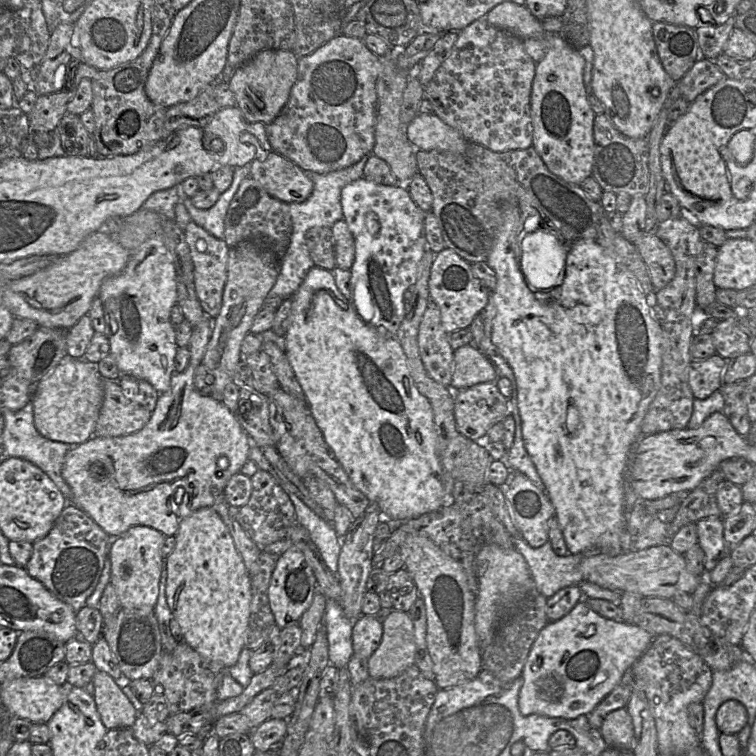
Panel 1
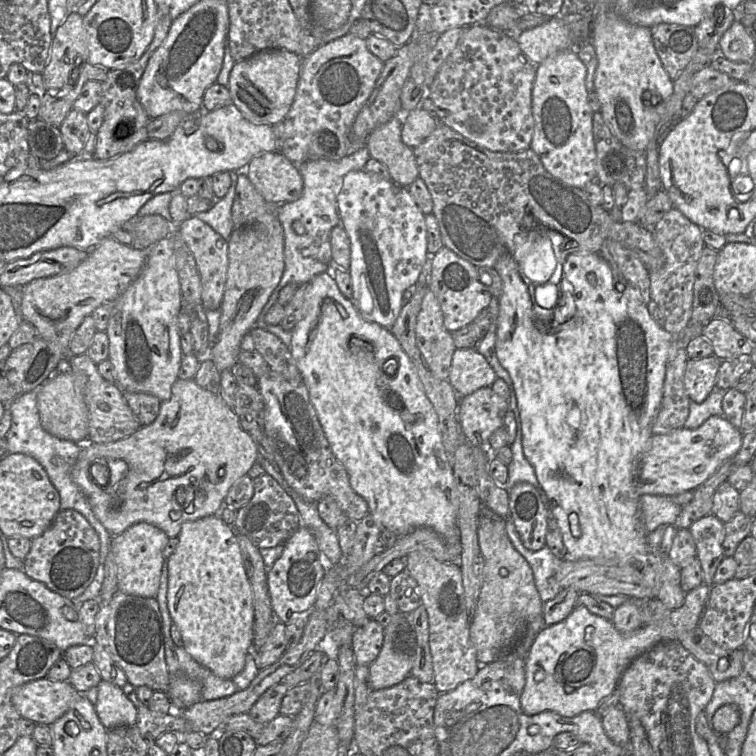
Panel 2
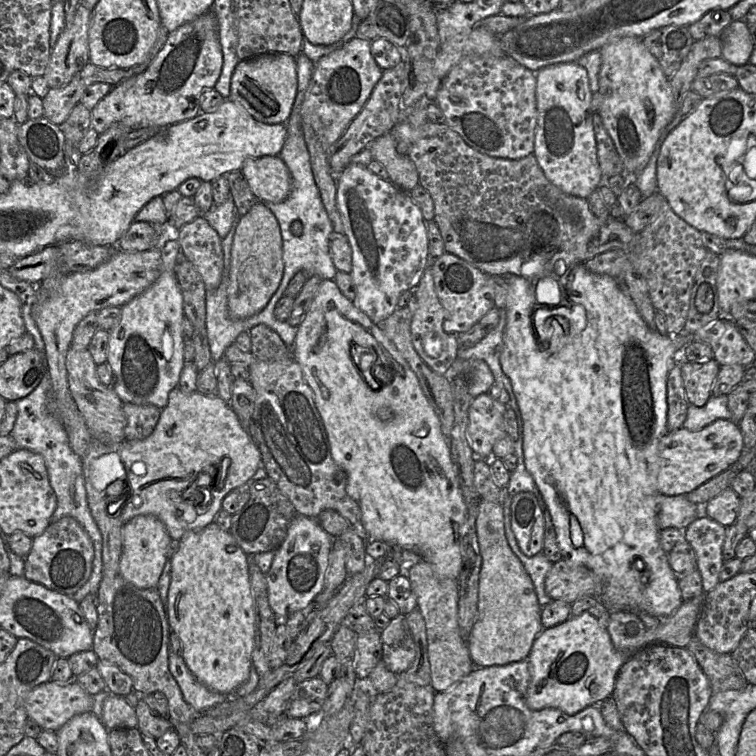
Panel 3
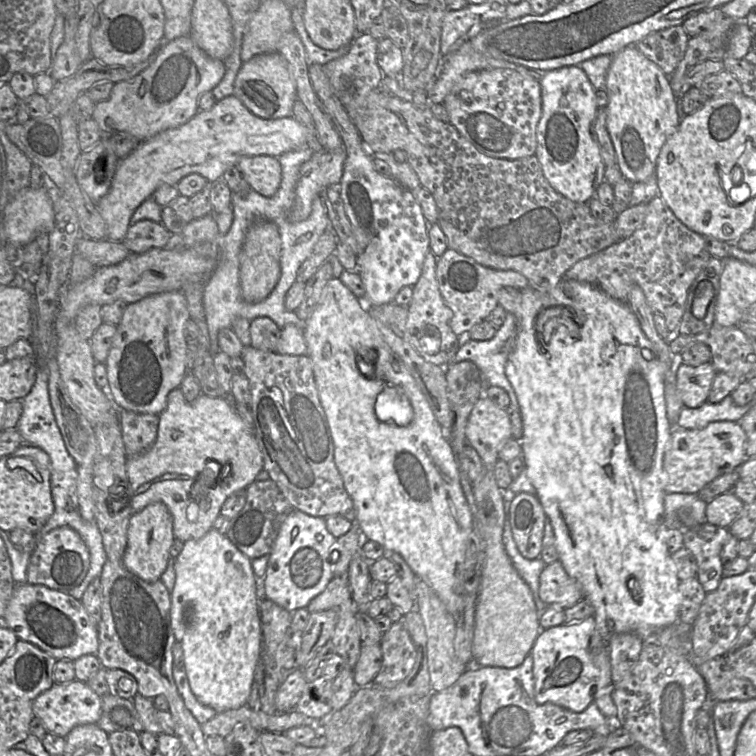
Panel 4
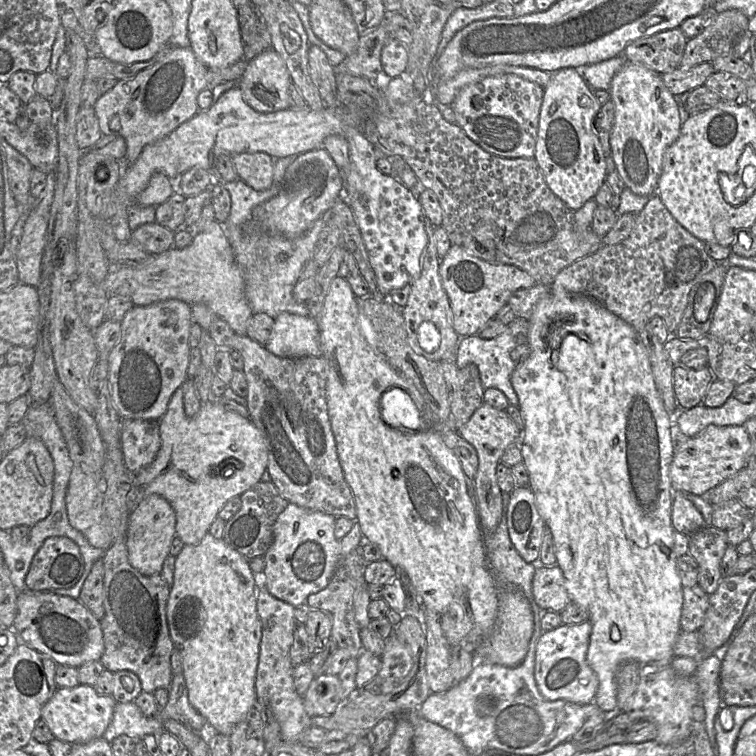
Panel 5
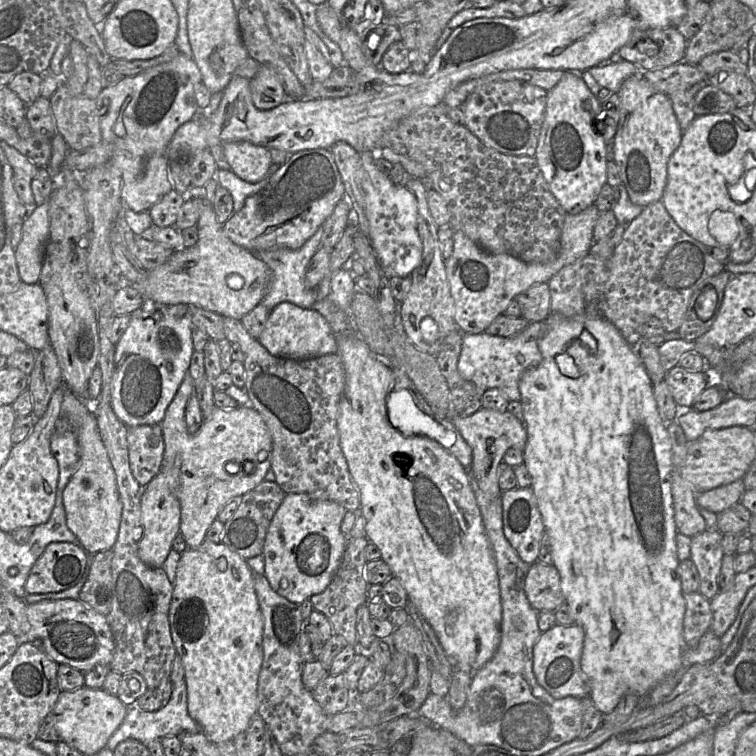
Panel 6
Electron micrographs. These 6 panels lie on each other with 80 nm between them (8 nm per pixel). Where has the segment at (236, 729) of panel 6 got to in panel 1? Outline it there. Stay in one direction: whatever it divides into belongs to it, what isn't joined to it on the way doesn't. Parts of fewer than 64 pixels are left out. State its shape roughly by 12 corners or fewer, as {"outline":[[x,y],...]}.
{"outline":[[213,507],[184,517],[166,600],[225,668],[245,647],[249,572]]}

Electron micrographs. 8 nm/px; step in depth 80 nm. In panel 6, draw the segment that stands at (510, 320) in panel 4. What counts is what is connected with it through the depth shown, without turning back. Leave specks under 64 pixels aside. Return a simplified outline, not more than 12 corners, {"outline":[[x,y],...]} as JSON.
{"outline":[[546,323],[519,334],[463,334],[462,379],[521,401],[519,380],[542,361]]}

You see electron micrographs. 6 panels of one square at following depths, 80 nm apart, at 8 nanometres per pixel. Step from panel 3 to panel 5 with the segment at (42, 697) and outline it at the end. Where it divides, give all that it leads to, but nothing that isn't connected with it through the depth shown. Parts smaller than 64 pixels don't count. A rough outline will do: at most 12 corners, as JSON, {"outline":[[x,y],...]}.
{"outline":[[93,686],[59,687],[41,709],[54,738],[103,737],[116,701]]}

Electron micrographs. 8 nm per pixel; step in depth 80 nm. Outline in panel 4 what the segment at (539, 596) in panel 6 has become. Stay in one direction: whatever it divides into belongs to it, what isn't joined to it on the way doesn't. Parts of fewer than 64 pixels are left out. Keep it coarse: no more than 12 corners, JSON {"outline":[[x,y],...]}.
{"outline":[[558,560],[543,568],[539,596],[563,609],[584,598]]}

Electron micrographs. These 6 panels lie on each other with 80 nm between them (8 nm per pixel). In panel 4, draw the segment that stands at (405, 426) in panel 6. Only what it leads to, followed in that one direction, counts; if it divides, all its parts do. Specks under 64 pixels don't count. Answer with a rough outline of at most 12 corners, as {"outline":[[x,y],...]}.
{"outline":[[393,387],[379,393],[374,413],[381,422],[407,426],[414,415]]}

